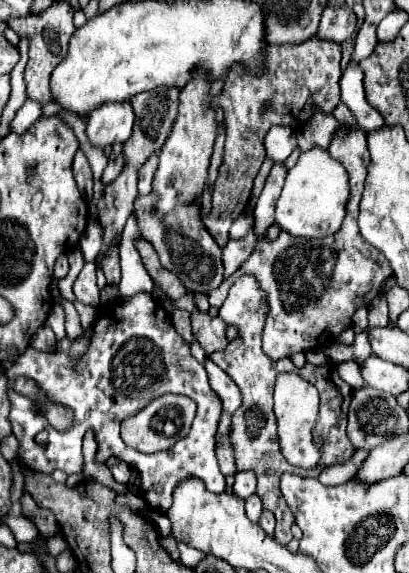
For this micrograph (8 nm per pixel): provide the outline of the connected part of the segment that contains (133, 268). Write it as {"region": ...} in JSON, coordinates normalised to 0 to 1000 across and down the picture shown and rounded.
{"region":[[[325,375],[315,379],[306,403],[296,410],[296,431],[291,431],[291,449],[296,449],[296,494],[291,494],[291,522],[320,522],[320,515],[359,508],[359,515],[374,515],[374,490],[350,469],[350,459],[340,452],[340,442],[330,435],[330,417],[345,414],[335,389],[325,386]]]}

